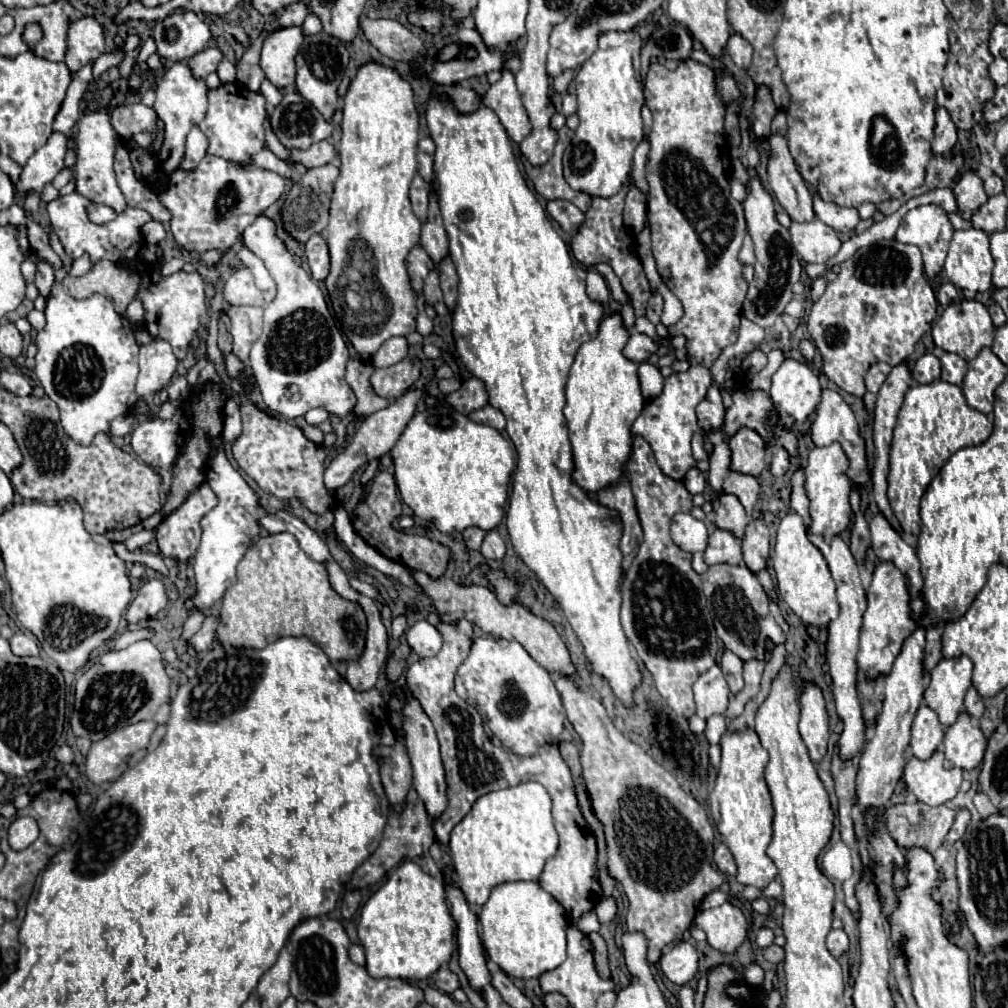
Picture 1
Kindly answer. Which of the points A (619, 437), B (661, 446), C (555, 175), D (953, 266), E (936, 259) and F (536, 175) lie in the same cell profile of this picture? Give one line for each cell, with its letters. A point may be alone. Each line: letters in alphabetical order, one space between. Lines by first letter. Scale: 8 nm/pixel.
A
B
C F
D
E

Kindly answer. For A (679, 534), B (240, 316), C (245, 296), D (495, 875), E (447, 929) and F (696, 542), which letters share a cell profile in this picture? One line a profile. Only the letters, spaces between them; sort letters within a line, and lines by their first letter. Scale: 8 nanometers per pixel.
A F
B
C
D
E

